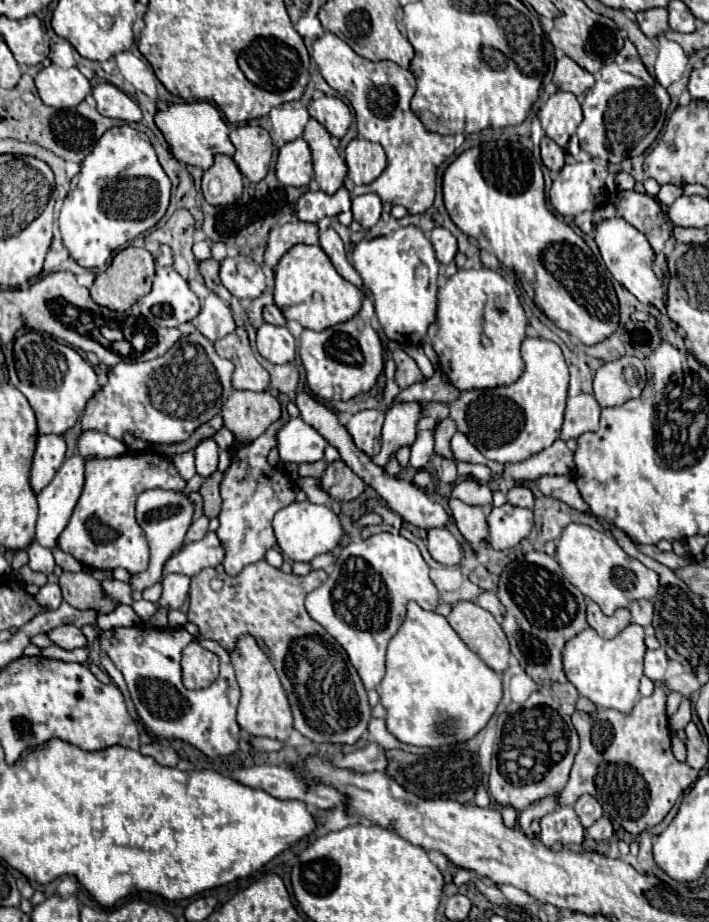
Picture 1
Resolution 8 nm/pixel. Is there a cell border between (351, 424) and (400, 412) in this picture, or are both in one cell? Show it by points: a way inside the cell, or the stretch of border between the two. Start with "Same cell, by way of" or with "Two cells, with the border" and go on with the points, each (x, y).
Two cells, with the border (371, 457), (372, 455), (376, 456), (377, 454), (379, 454), (379, 450), (382, 450), (382, 429), (386, 418), (387, 410)

